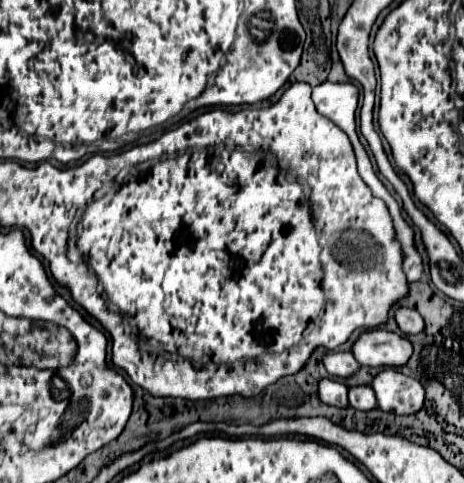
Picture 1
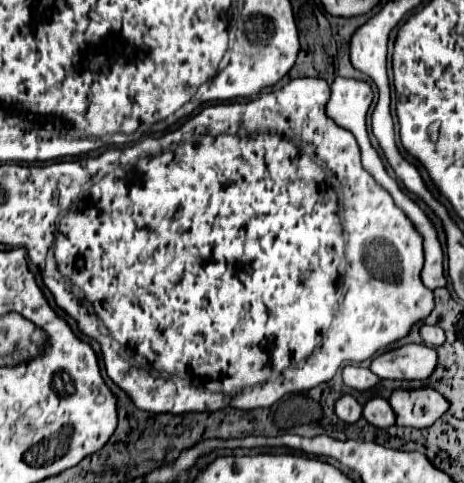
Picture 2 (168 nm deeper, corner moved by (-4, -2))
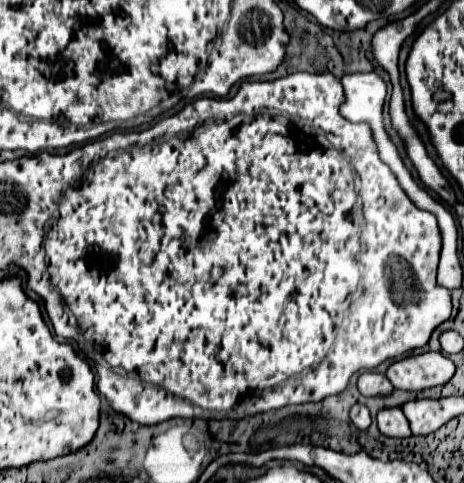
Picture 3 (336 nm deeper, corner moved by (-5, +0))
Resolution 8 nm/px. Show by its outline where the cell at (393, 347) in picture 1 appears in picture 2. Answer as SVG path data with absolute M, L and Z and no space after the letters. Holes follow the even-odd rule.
M405 344L373 358L369 370L379 378L423 380L437 366L437 352L425 344Z

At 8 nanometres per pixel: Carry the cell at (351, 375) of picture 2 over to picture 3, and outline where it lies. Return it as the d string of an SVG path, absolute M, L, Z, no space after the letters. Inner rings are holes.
M366 372L358 378L358 390L364 396L390 396L394 392L394 386L384 374Z

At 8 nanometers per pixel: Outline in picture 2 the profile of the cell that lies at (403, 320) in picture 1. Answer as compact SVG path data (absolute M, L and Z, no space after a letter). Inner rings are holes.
M423 324L419 328L419 334L427 346L441 346L445 342L445 332L439 326L427 326Z

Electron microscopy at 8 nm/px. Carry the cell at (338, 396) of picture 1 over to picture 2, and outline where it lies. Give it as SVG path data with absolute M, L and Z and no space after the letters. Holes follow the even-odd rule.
M343 394L337 402L335 402L335 414L343 420L343 422L357 422L361 418L361 410L363 406L351 396L351 394Z

